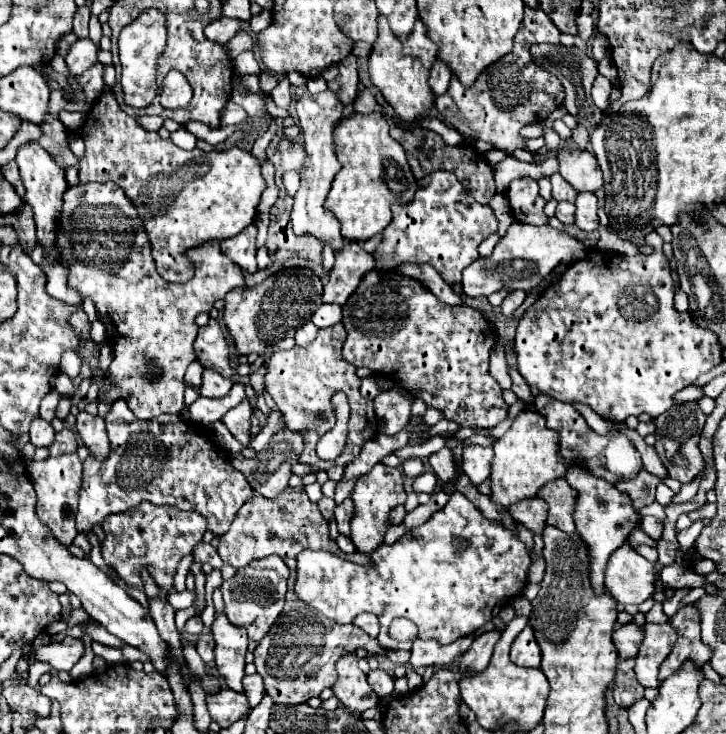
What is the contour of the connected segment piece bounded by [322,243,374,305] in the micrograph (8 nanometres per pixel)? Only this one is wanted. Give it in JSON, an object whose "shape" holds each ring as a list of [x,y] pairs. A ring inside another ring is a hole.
{"shape":[[[344,243],[340,251],[334,253],[336,263],[330,271],[330,281],[324,287],[324,303],[344,305],[352,291],[358,287],[362,275],[374,269],[374,257],[362,251],[360,243]]]}

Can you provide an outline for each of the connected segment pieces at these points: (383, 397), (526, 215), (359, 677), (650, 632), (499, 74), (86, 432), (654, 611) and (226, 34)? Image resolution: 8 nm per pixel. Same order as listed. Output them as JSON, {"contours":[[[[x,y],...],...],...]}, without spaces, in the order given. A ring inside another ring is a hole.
{"contours":[[[[402,387],[382,391],[373,400],[380,431],[386,435],[396,435],[398,431],[402,431],[410,419],[412,401],[414,397]]],[[[530,177],[514,179],[506,195],[516,221],[530,223],[530,225],[548,225],[548,215],[544,213],[546,201],[538,193],[536,179],[530,179]]],[[[346,653],[336,663],[338,681],[334,683],[332,691],[348,707],[352,713],[362,713],[370,707],[378,705],[378,695],[370,689],[366,675],[358,667],[356,653]]],[[[644,625],[644,641],[636,657],[636,677],[644,687],[658,687],[658,667],[672,651],[676,631],[666,625]]],[[[524,7],[524,19],[518,33],[514,35],[514,49],[506,57],[492,63],[486,71],[482,71],[472,87],[462,87],[460,79],[452,75],[448,91],[436,97],[436,109],[446,125],[454,127],[462,137],[486,141],[508,155],[526,145],[526,139],[520,135],[522,127],[544,121],[564,103],[564,91],[558,79],[548,71],[542,71],[542,67],[530,59],[528,33],[540,33],[540,43],[560,44],[560,31],[554,27],[554,23],[550,23],[550,17],[544,11]],[[545,33],[558,33],[559,37],[546,38],[545,41]]],[[[78,411],[76,417],[76,429],[80,433],[80,439],[84,441],[84,445],[96,453],[98,459],[104,459],[110,451],[110,443],[106,437],[106,427],[104,427],[104,419],[98,415],[90,415],[86,411]]],[[[654,603],[654,607],[644,615],[646,623],[666,623],[668,617],[662,613],[662,603]]],[[[222,17],[218,21],[212,21],[206,29],[204,35],[212,41],[218,41],[222,45],[226,45],[238,31],[242,29],[242,21],[234,19],[234,17]]]]}

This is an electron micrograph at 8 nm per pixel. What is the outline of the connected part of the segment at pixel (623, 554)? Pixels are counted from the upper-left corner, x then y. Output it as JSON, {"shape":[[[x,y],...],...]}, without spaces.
{"shape":[[[628,543],[618,547],[606,565],[606,591],[622,605],[650,599],[656,591],[658,573],[652,561],[644,559]]]}

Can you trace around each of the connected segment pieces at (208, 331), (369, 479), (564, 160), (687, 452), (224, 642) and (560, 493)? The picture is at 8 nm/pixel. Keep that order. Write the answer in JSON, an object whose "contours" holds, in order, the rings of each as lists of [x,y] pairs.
{"contours":[[[[210,319],[206,327],[200,327],[194,341],[194,351],[204,367],[212,367],[214,371],[226,375],[226,379],[234,381],[236,373],[230,365],[230,343],[226,341],[222,327],[216,319]]],[[[376,463],[370,473],[362,475],[356,481],[356,487],[350,493],[350,497],[354,501],[354,517],[350,523],[350,527],[352,527],[350,537],[352,537],[352,541],[360,553],[370,555],[384,543],[384,533],[390,527],[390,523],[388,523],[390,511],[396,505],[402,505],[407,499],[407,492],[404,491],[404,473],[400,469],[392,469],[388,465]]],[[[564,147],[558,151],[560,159],[560,175],[576,189],[576,191],[598,191],[602,187],[602,169],[590,151],[582,151],[576,147]]],[[[690,401],[690,403],[674,403],[670,407],[670,411],[658,415],[654,419],[656,425],[656,451],[668,471],[668,477],[680,481],[680,483],[690,483],[704,467],[702,463],[702,455],[698,449],[698,441],[700,441],[700,433],[704,429],[706,423],[706,415],[700,409],[698,401]]],[[[216,615],[214,627],[214,641],[216,641],[216,667],[218,673],[224,677],[226,685],[232,691],[242,693],[242,679],[244,679],[244,655],[248,647],[246,631],[242,627],[234,627],[226,615]]],[[[566,479],[546,483],[538,497],[548,503],[548,525],[556,525],[566,533],[574,533],[574,503],[578,503],[578,491],[574,491]]]]}

